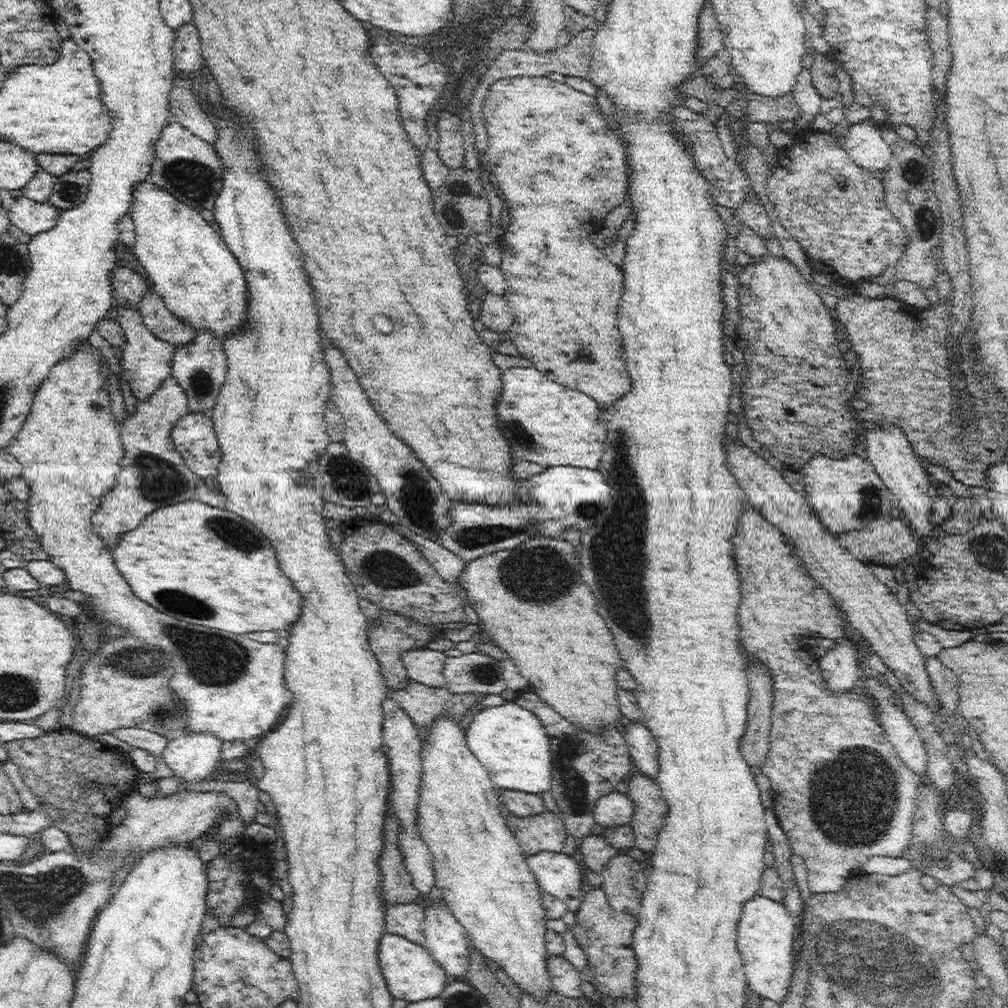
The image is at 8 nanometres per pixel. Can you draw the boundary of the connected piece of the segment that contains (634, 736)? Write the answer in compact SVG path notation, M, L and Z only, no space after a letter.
M632 724L625 735L634 768L645 778L658 779L660 747L654 735L644 724Z

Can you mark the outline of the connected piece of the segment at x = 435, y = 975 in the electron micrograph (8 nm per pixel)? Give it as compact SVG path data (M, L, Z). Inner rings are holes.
M384 933L380 938L378 966L385 980L385 987L393 1000L404 1000L408 1003L438 998L451 979L428 949L394 934Z

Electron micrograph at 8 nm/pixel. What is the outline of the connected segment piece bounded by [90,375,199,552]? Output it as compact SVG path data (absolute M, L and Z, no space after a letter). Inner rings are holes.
M170 375L152 396L149 404L138 403L138 410L121 426L121 442L124 456L122 473L110 494L104 496L104 504L91 518L91 532L104 542L108 552L114 552L122 542L120 534L132 532L140 526L146 514L168 504L176 504L194 498L196 482L193 471L187 466L182 454L176 449L173 431L176 424L189 412L189 397L186 389Z

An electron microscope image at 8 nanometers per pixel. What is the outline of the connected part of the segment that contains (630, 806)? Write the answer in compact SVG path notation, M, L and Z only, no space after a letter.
M614 792L605 794L598 799L594 816L598 824L608 827L630 823L636 814L636 801L630 798L628 792Z

